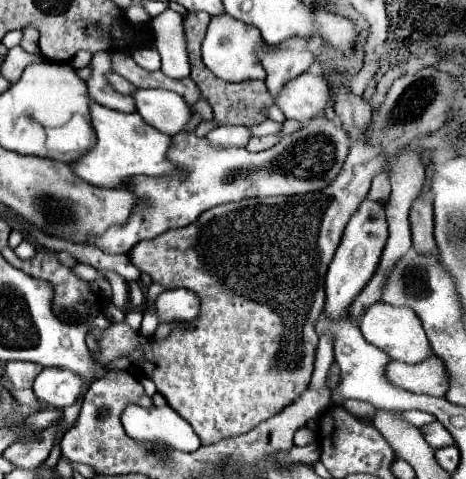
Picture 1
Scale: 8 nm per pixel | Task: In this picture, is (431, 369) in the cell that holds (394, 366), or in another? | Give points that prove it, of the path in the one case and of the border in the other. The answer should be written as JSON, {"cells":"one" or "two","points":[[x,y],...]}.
{"cells":"one","points":[[430,370]]}

